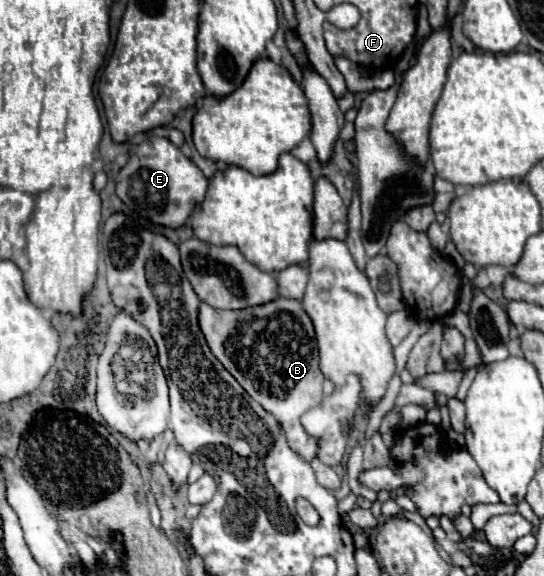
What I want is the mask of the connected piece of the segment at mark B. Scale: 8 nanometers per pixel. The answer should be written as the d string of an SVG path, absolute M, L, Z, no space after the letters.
M277 298L269 304L245 310L213 310L201 302L199 326L211 352L231 372L231 376L271 412L281 424L289 446L307 462L317 456L319 444L305 432L299 418L321 404L323 374L319 370L319 352L311 318L299 300Z

